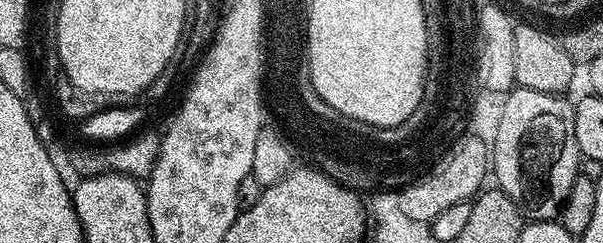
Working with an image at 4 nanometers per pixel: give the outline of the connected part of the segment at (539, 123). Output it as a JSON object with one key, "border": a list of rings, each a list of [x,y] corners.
{"border":[[[515,88],[505,97],[504,108],[501,113],[501,125],[498,126],[497,138],[489,150],[489,166],[493,171],[493,182],[498,189],[505,192],[505,196],[509,196],[509,200],[513,200],[513,204],[517,204],[519,213],[523,215],[527,222],[550,222],[560,217],[560,210],[566,198],[569,196],[570,189],[573,188],[574,180],[580,175],[581,155],[577,148],[577,136],[573,132],[573,120],[575,119],[575,108],[572,99],[567,99],[563,94],[550,94],[549,92],[533,92],[532,90],[524,90]]]}

